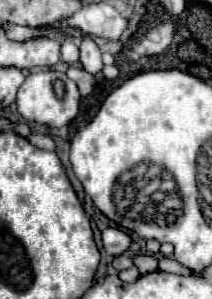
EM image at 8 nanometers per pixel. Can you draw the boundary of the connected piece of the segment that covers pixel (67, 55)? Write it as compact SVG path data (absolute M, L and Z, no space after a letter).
M65 40L63 42L63 46L61 46L61 58L65 62L69 62L69 64L77 64L77 60L79 60L79 48L77 48L77 44L73 40Z

